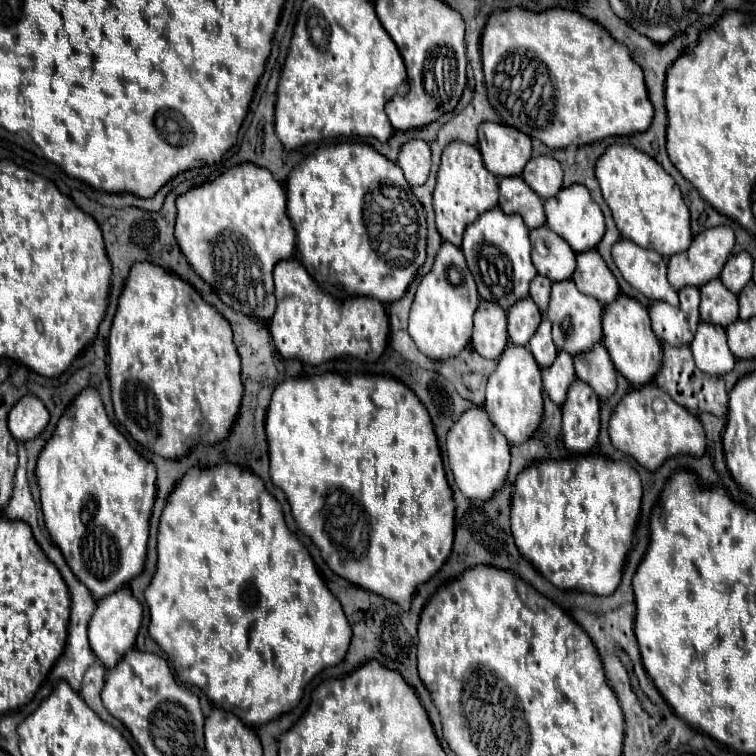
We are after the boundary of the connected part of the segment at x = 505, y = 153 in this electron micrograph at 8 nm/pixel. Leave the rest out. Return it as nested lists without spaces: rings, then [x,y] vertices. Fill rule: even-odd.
[[[482,123],[478,127],[478,149],[484,157],[484,167],[496,177],[522,175],[532,157],[530,137],[500,123]]]

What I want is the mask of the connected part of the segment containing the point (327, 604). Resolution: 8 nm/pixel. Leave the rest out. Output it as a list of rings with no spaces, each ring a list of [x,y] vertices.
[[[224,463],[218,467],[210,467],[210,469],[194,467],[192,471],[188,471],[188,475],[184,475],[184,479],[172,491],[172,495],[168,497],[168,503],[162,511],[160,525],[158,525],[156,573],[154,573],[144,595],[146,595],[148,607],[150,607],[150,635],[160,645],[160,649],[168,655],[168,659],[172,661],[176,675],[184,683],[200,687],[216,707],[232,711],[248,727],[258,727],[258,725],[278,719],[284,713],[290,713],[298,705],[298,701],[304,693],[304,687],[312,681],[312,677],[318,675],[326,667],[338,665],[344,659],[348,645],[350,645],[350,637],[352,637],[352,629],[346,621],[346,615],[344,615],[338,599],[326,587],[326,582],[319,571],[316,571],[308,549],[286,527],[280,503],[266,491],[266,487],[258,475],[236,475],[236,465],[232,465],[232,463]]]

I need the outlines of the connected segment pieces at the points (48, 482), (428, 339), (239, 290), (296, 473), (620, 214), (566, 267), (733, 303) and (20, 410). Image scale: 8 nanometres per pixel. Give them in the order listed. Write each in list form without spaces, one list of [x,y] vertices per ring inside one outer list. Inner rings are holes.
[[[86,387],[62,415],[54,435],[44,445],[38,457],[36,477],[40,485],[40,501],[46,529],[52,541],[62,551],[74,575],[92,591],[94,599],[100,601],[106,595],[126,587],[136,575],[144,571],[148,527],[156,497],[156,469],[154,463],[146,461],[140,453],[136,453],[126,441],[126,437],[116,431],[94,387]]]
[[[444,243],[436,255],[432,271],[418,285],[412,309],[408,333],[414,339],[416,347],[430,359],[446,361],[458,357],[462,349],[468,347],[472,337],[472,317],[478,309],[480,295],[476,283],[466,265],[464,253],[452,243]]]
[[[242,163],[230,167],[214,181],[194,187],[176,199],[176,239],[194,271],[214,287],[218,297],[234,311],[268,321],[276,311],[272,269],[278,261],[290,259],[296,247],[296,233],[286,215],[286,191],[268,169]]]
[[[326,373],[320,377],[290,377],[282,381],[270,399],[270,407],[266,413],[266,437],[268,437],[268,451],[270,451],[270,473],[274,485],[278,485],[292,507],[292,515],[314,545],[320,549],[322,559],[326,565],[346,581],[354,583],[356,587],[362,587],[366,591],[372,591],[384,599],[390,599],[398,603],[404,611],[410,609],[410,601],[418,589],[418,585],[426,583],[432,575],[436,575],[442,565],[446,563],[452,541],[454,541],[454,497],[452,489],[446,481],[440,447],[434,435],[434,427],[430,421],[430,415],[426,407],[422,407],[420,399],[410,391],[402,381],[384,377],[384,375],[338,375],[338,373]]]
[[[610,145],[606,149],[606,153],[596,163],[596,177],[598,177],[598,183],[602,187],[602,195],[608,203],[608,207],[612,209],[616,227],[622,233],[622,237],[634,241],[640,247],[654,249],[662,257],[672,257],[676,253],[688,251],[688,247],[692,243],[688,207],[686,207],[682,193],[676,187],[674,179],[654,159],[650,159],[650,155],[638,151],[636,147],[630,147],[630,145]]]
[[[544,225],[530,231],[530,239],[544,239],[548,245],[548,255],[540,255],[536,249],[532,249],[532,263],[540,275],[546,275],[552,281],[566,281],[572,277],[576,269],[576,253],[558,233]]]
[[[712,279],[706,287],[700,287],[700,293],[700,319],[704,323],[728,327],[738,319],[738,297],[730,293],[720,279]]]
[[[24,395],[8,415],[8,427],[20,443],[36,439],[48,425],[50,413],[36,395]]]

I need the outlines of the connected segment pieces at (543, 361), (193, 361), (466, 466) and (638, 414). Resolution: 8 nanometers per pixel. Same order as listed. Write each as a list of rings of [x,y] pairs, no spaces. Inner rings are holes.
[[[546,317],[542,319],[542,323],[540,323],[540,327],[536,329],[534,337],[530,339],[528,347],[530,347],[534,359],[538,361],[538,365],[540,365],[542,369],[546,369],[546,367],[550,367],[550,365],[554,363],[558,351],[556,351],[556,347],[554,347],[554,341],[552,341],[552,335],[550,335],[550,321],[548,321]]]
[[[134,263],[120,295],[108,337],[108,377],[116,419],[148,451],[180,459],[196,445],[214,445],[230,435],[242,401],[242,365],[232,341],[230,323],[178,275],[152,263]]]
[[[470,407],[448,433],[448,461],[458,489],[472,501],[490,501],[504,485],[510,469],[510,443],[490,427],[490,419],[482,407]]]
[[[652,383],[640,389],[632,389],[630,393],[624,395],[616,411],[612,413],[608,433],[610,433],[612,445],[618,451],[628,453],[648,471],[656,471],[670,457],[676,457],[676,455],[702,457],[706,451],[706,433],[704,433],[702,423],[684,407],[674,403],[666,393],[662,393]],[[656,399],[666,403],[664,411],[654,411]]]

